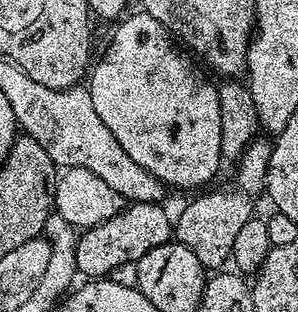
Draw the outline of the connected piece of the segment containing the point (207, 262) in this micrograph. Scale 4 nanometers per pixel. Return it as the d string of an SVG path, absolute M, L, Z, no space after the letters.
M257 138L255 139L250 146L245 150L245 154L242 158L240 158L237 162L237 167L239 168L235 172L235 185L232 188L219 188L216 192L207 192L204 191L202 194L204 196L199 196L196 200L191 200L188 202L187 205L184 206L183 209L180 210L179 216L178 212L177 215L174 217L173 220L173 236L174 239L181 245L185 246L189 250L193 250L193 255L197 257L197 262L201 262L201 266L204 270L219 270L224 267L231 259L231 251L233 250L233 242L237 239L237 233L241 230L241 226L245 226L245 222L249 222L253 217L256 215L255 212L255 199L258 196L262 197L264 195L266 186L267 186L267 171L269 170L269 158L271 157L271 145L272 141L270 139L263 140L267 138Z

